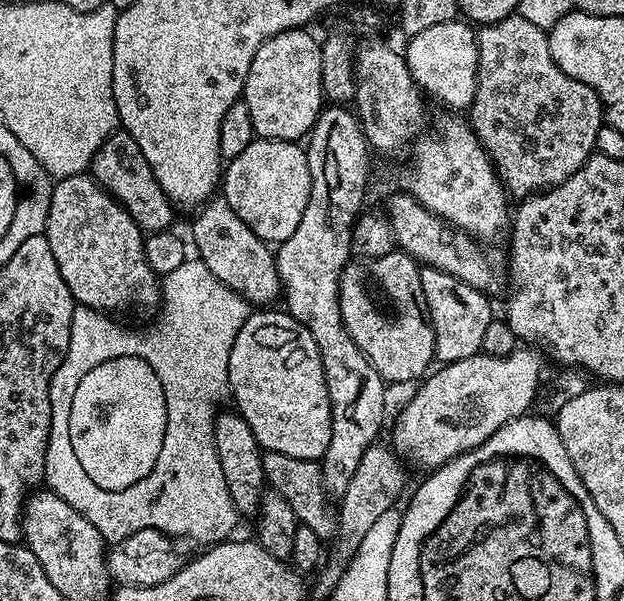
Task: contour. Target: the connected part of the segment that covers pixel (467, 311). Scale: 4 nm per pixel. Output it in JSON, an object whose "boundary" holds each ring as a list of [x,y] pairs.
{"boundary":[[[421,268],[421,285],[425,311],[429,313],[429,321],[435,334],[434,357],[441,360],[442,365],[446,365],[478,355],[483,346],[483,334],[495,318],[495,312],[489,305],[492,304],[490,297],[475,290],[475,286],[467,286],[467,282],[435,268]]]}

